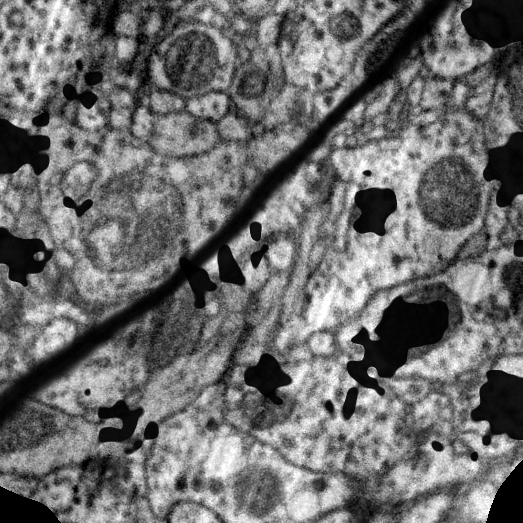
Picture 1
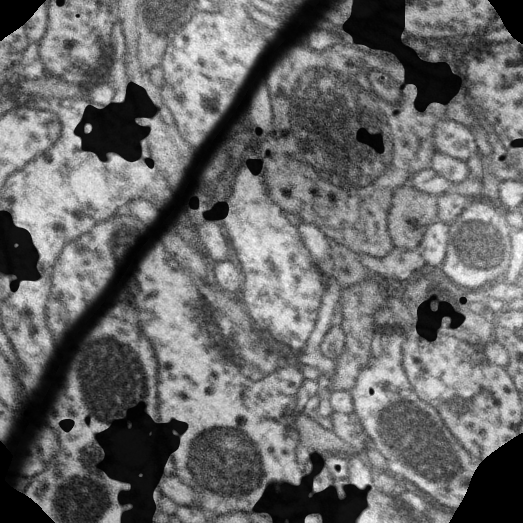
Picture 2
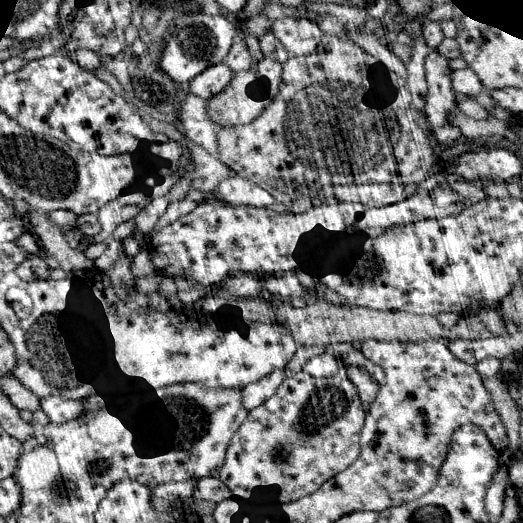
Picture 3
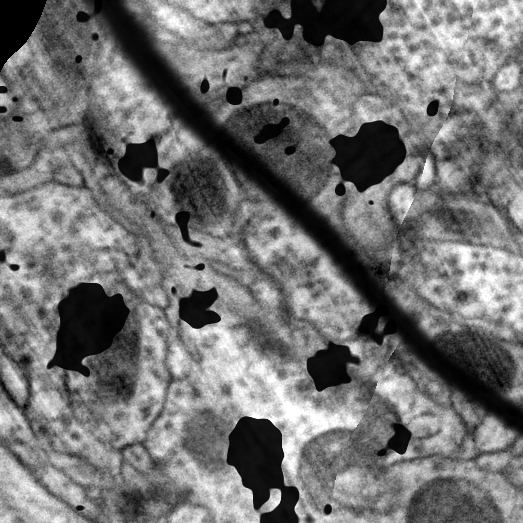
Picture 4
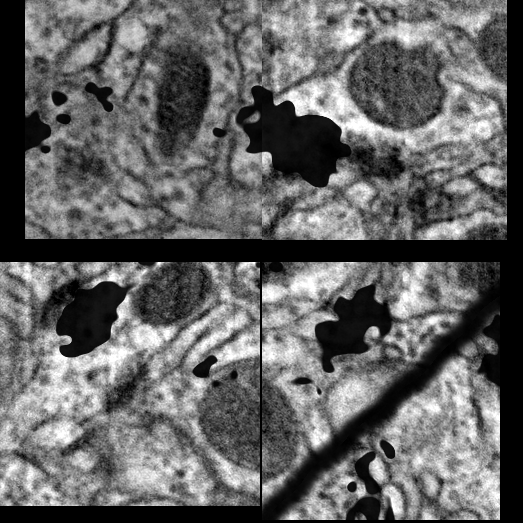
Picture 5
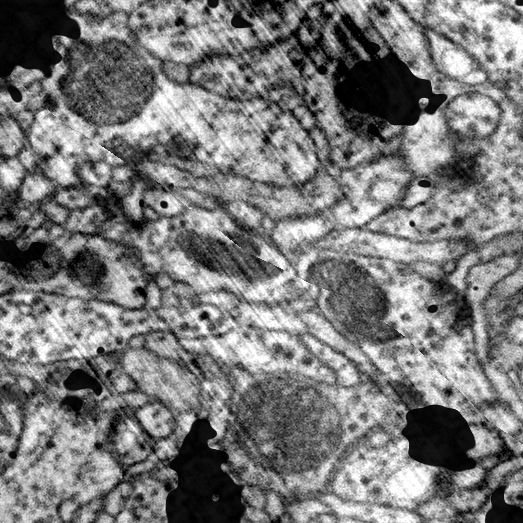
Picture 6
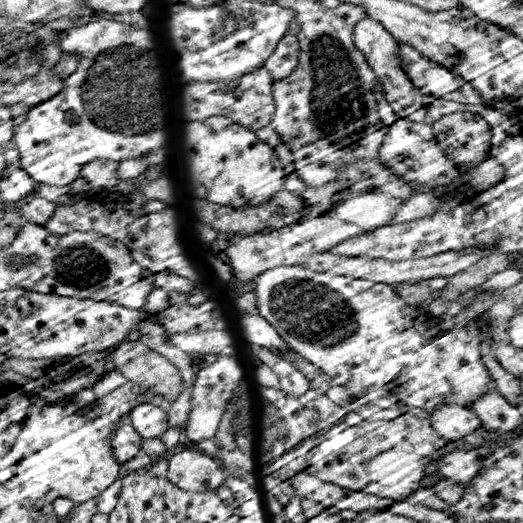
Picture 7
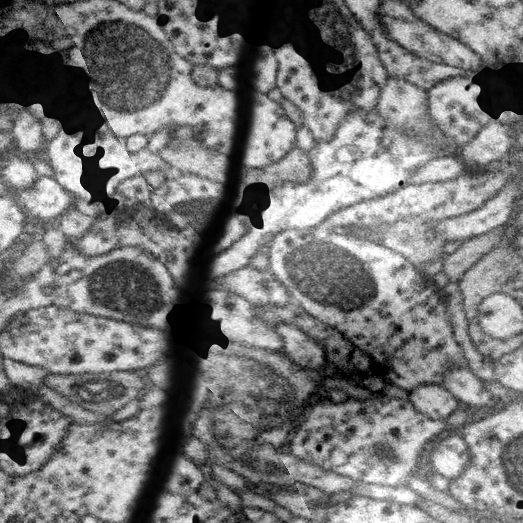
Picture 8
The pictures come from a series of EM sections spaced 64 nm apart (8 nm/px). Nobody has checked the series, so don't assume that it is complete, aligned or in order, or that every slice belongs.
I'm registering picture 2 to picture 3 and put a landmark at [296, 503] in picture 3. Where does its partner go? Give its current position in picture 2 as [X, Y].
[47, 323]

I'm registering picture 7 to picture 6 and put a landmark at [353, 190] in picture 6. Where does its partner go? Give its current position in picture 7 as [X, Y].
[321, 211]

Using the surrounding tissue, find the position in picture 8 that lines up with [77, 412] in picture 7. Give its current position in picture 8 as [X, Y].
[110, 432]

